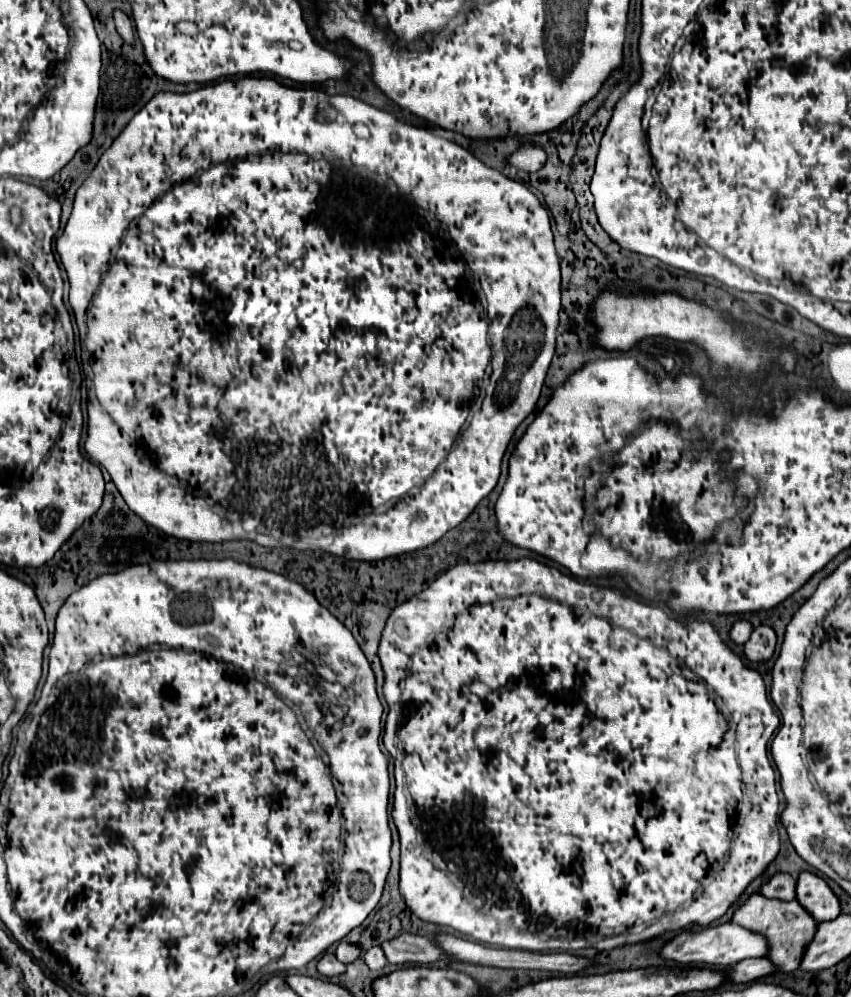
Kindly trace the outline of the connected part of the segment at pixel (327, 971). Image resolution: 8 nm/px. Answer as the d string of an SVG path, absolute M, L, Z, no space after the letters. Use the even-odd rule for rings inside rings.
M328 951L328 953L324 953L324 955L320 957L316 969L318 969L318 973L324 975L324 977L334 977L334 975L344 973L344 971L346 971L346 965L340 963L340 961L334 957L332 951Z

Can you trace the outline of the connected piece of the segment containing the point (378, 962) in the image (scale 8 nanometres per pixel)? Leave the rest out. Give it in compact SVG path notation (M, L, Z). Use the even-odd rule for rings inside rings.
M370 947L368 951L362 953L362 959L366 961L366 965L368 965L370 969L382 969L382 967L388 963L380 947Z

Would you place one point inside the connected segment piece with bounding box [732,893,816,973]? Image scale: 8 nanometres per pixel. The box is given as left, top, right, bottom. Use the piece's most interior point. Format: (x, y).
(789, 928)

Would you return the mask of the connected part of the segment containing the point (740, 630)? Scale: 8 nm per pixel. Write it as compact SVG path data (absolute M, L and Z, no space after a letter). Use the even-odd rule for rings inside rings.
M736 621L730 629L730 641L736 645L742 645L750 639L750 633L752 633L752 625L748 621Z

